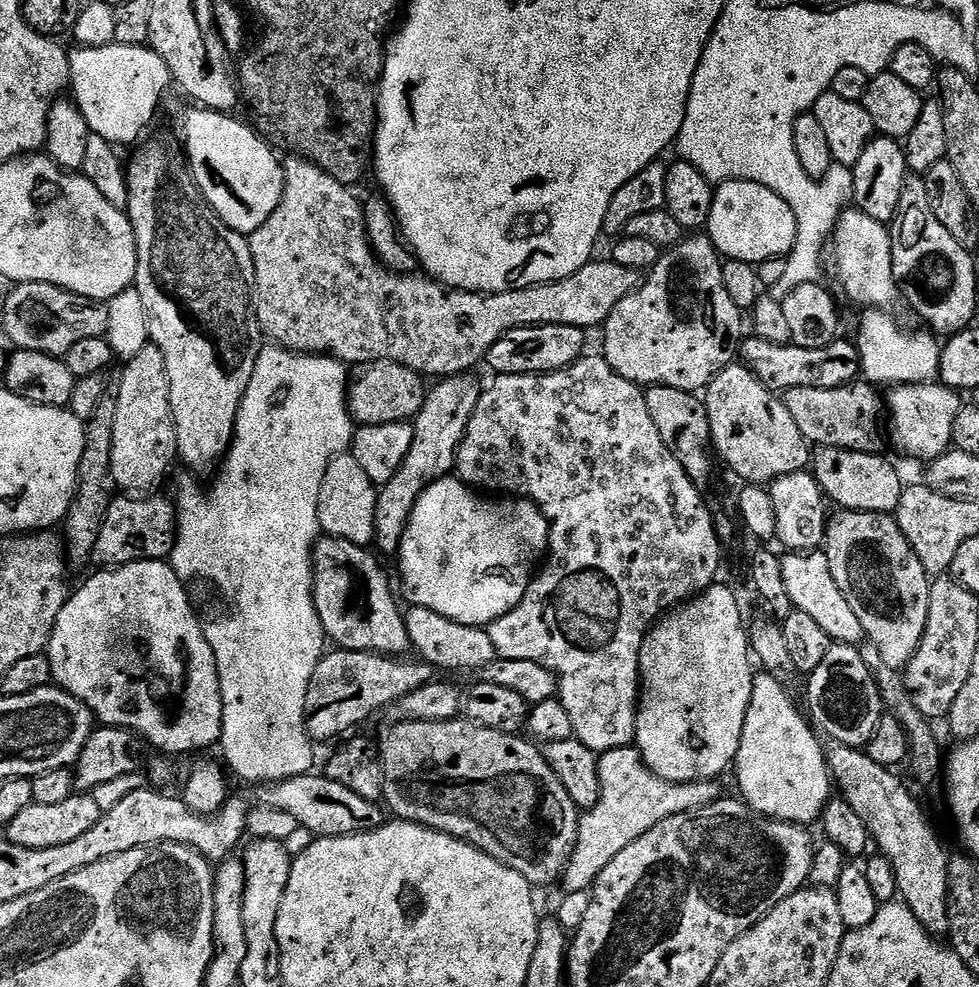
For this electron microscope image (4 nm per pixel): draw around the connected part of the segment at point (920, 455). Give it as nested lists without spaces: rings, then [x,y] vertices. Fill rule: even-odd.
[[[933,382],[930,384],[901,384],[899,386],[893,387],[891,389],[892,392],[889,396],[886,396],[886,408],[887,411],[890,413],[890,420],[892,416],[892,428],[890,424],[890,440],[896,443],[896,448],[900,452],[905,452],[908,456],[913,456],[916,460],[926,460],[925,462],[933,462],[939,459],[940,456],[944,455],[949,449],[952,448],[952,435],[954,434],[954,418],[958,418],[958,410],[962,406],[962,396],[961,393],[944,387],[943,384],[939,382]]]

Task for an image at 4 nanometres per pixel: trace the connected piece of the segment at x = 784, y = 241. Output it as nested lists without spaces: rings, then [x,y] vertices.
[[[728,180],[714,191],[706,235],[721,257],[759,266],[775,256],[787,257],[794,246],[796,219],[783,195],[758,182]]]

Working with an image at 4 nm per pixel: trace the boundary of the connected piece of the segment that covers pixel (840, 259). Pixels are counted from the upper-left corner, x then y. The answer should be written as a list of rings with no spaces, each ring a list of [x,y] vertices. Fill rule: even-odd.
[[[849,210],[840,216],[840,221],[836,224],[836,230],[830,241],[830,264],[831,267],[832,264],[836,267],[836,278],[840,282],[841,288],[844,290],[845,298],[852,304],[868,304],[864,306],[875,306],[880,310],[888,310],[893,307],[891,304],[894,303],[896,299],[901,299],[902,289],[900,285],[896,283],[896,275],[892,269],[892,234],[889,225],[878,222],[874,218],[870,218],[870,214],[862,214],[858,210]]]

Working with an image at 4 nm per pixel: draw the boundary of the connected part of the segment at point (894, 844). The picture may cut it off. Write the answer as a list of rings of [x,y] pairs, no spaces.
[[[837,743],[831,747],[827,749],[826,755],[832,783],[842,799],[854,806],[854,811],[862,817],[862,822],[866,822],[866,830],[870,830],[872,843],[879,855],[885,856],[890,866],[894,866],[899,899],[933,938],[947,937],[952,931],[948,909],[950,852],[944,849],[939,834],[932,829],[923,806],[893,769],[878,766],[878,762],[874,762],[867,751]]]

